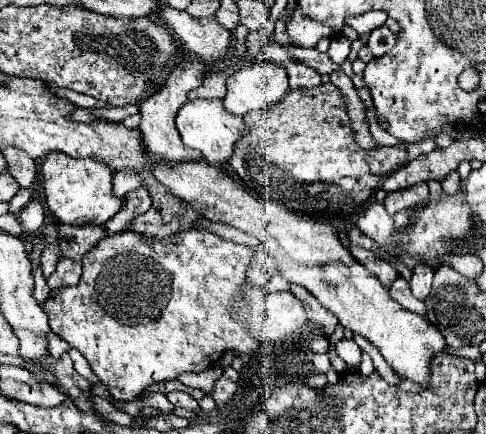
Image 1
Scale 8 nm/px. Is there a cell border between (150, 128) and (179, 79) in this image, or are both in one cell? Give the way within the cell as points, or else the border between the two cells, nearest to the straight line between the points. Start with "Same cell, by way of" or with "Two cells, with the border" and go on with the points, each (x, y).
Same cell, by way of (146, 125), (164, 113)

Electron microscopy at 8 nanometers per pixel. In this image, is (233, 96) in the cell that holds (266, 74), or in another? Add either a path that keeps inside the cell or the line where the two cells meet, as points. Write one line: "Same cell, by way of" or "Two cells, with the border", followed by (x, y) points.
Same cell, by way of (248, 84)

